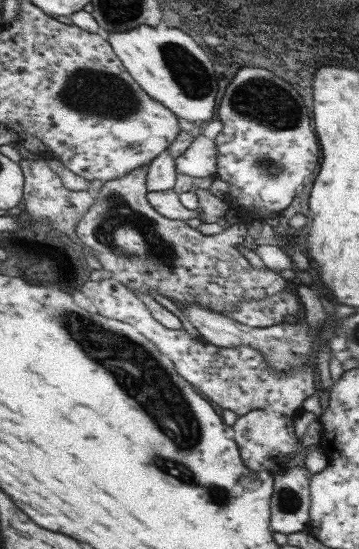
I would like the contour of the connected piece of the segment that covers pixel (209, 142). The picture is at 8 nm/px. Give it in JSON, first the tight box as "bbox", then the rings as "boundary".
{"bbox":[178,135,219,177],"boundary":[[[199,135],[178,162],[178,171],[191,177],[212,177],[219,175],[219,145],[217,138]]]}

